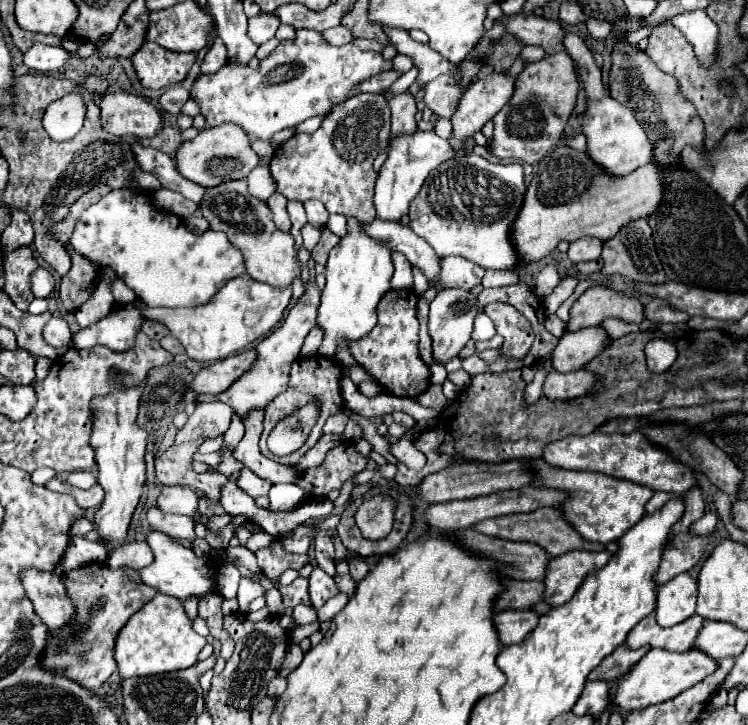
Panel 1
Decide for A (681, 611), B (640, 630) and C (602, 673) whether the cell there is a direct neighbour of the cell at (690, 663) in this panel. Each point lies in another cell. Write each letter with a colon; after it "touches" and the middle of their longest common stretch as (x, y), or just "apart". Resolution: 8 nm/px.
A: apart
B: touches (671, 650)
C: touches (635, 665)

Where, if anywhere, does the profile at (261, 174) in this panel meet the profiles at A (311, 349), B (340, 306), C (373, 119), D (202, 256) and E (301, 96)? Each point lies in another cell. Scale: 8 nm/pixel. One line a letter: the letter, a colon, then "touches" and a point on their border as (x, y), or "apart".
A: apart
B: apart
C: touches (272, 177)
D: apart
E: apart

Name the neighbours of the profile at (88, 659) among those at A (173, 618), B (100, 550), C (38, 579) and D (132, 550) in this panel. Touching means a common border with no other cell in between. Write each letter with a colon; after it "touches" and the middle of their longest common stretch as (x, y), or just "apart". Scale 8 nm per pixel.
A: touches (124, 625)
B: touches (83, 566)
C: touches (72, 602)
D: touches (113, 568)

